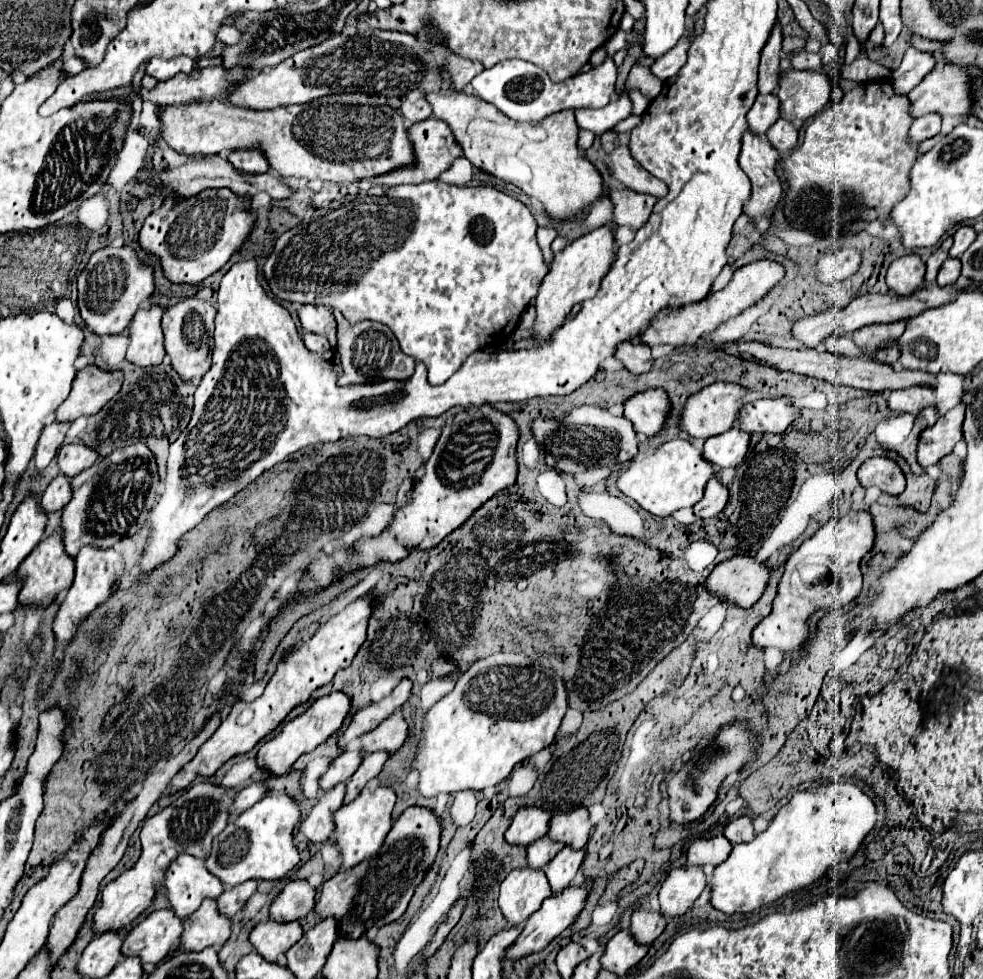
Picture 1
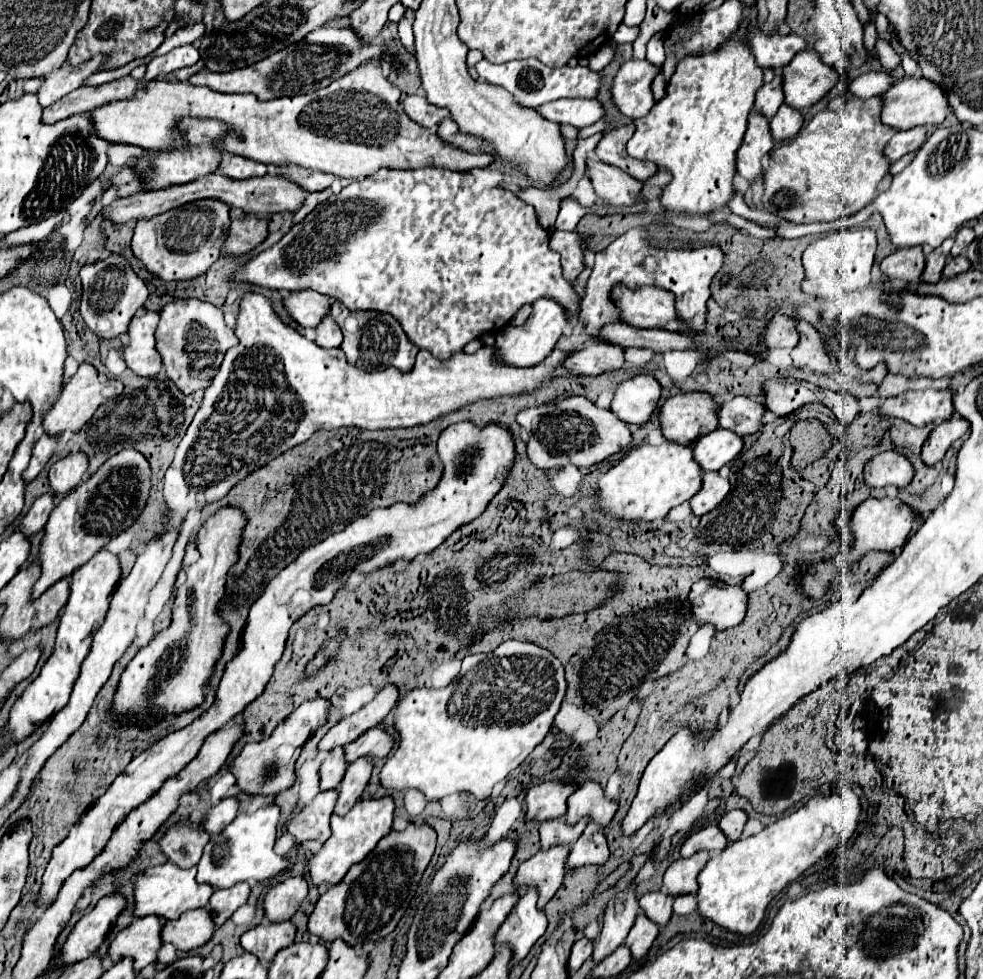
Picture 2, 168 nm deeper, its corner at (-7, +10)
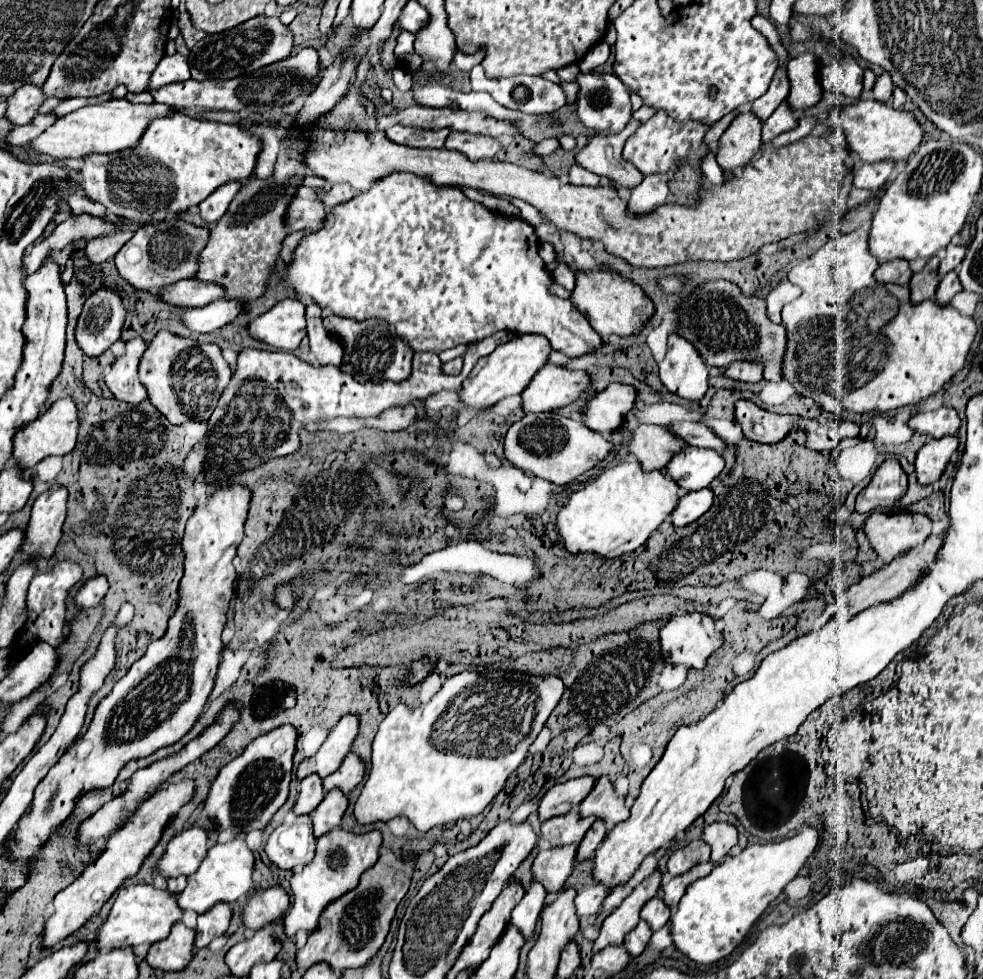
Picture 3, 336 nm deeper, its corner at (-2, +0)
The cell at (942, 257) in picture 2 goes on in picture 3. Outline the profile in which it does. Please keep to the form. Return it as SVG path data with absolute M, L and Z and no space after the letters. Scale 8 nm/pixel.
M932 256L928 264L924 266L922 272L916 272L910 280L910 292L912 292L912 302L922 302L928 300L936 294L938 288L938 264L940 258Z

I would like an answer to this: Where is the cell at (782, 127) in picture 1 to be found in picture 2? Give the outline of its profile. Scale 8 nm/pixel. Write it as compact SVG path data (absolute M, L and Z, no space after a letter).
M783 104L777 114L771 118L771 134L775 138L775 142L783 142L783 140L791 140L793 136L797 136L797 132L803 126L803 116L801 112L797 112L795 108Z

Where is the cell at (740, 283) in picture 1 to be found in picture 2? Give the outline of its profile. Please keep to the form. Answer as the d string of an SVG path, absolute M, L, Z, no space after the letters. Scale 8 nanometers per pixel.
M615 286L611 292L613 302L619 306L621 322L637 328L661 328L671 320L677 320L675 298L669 290L655 286L627 288Z

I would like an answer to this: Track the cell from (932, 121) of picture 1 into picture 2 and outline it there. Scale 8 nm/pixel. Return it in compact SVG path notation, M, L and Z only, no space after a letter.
M925 126L907 130L907 132L897 132L885 146L885 156L889 158L889 162L897 162L901 156L919 150L921 142L927 140L927 132L929 132L929 128L925 128Z

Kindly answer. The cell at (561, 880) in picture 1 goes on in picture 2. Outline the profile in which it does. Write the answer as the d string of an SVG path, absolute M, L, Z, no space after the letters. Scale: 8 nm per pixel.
M589 822L585 832L575 844L571 844L571 854L567 858L567 868L579 868L585 864L603 864L609 858L609 848L603 836L603 828Z

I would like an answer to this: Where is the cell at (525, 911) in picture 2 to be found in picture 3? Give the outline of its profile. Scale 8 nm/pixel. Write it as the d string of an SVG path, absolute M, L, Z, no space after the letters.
M532 880L528 892L518 902L518 906L512 910L510 924L516 926L522 932L522 936L524 936L526 942L534 936L536 922L538 922L538 916L540 916L542 906L544 906L544 898L546 898L544 886L540 882L536 882L536 880Z

